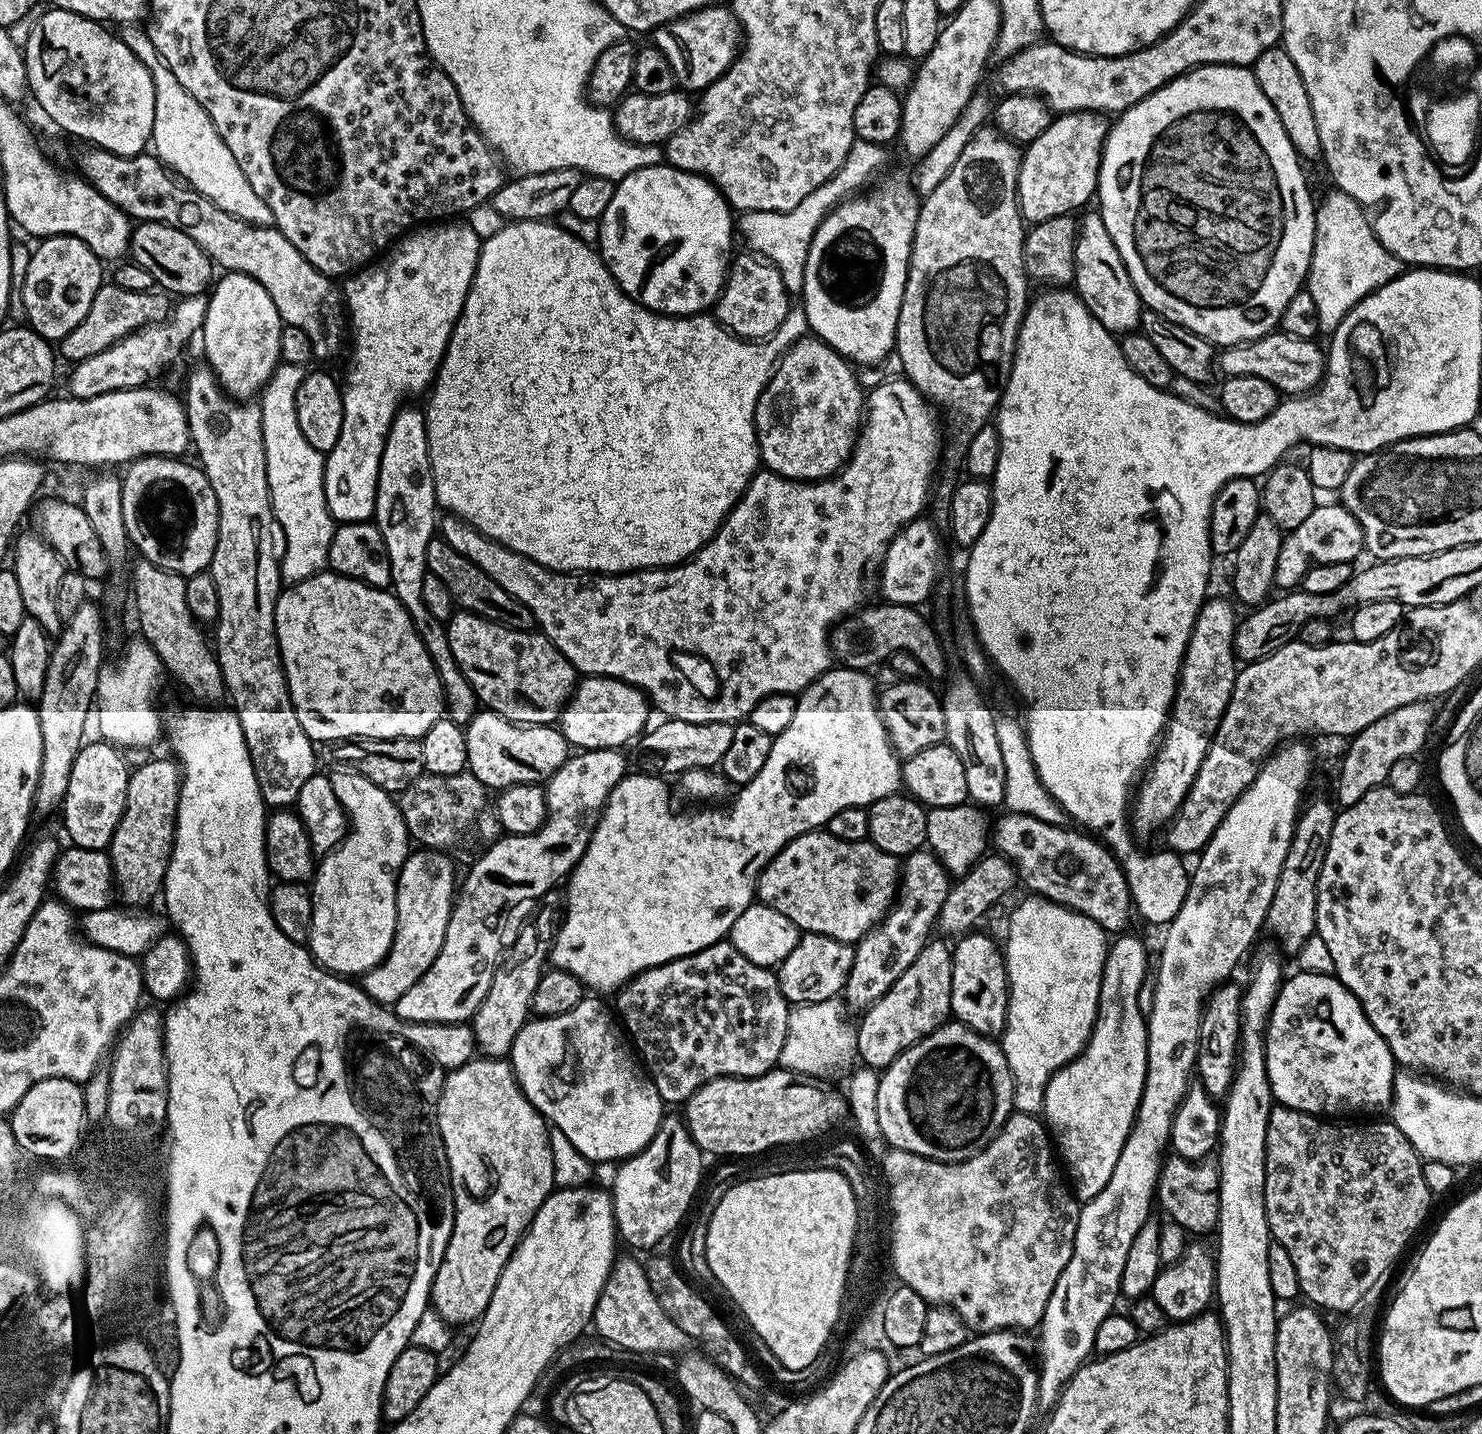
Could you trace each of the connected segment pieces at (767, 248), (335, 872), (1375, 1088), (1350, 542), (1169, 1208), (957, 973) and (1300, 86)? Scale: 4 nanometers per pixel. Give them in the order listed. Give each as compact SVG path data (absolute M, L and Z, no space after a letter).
M853 140L850 154L842 162L842 166L818 190L806 194L794 210L775 212L774 210L754 210L741 212L738 216L738 236L744 239L743 247L747 251L775 264L782 274L782 282L789 293L800 294L804 290L804 271L806 270L806 254L810 254L810 242L818 230L818 226L827 218L837 204L841 204L861 190L867 189L877 179L876 175L884 168L888 156L881 145L865 140Z
M336 770L328 776L334 790L334 798L344 807L350 830L345 831L344 839L315 865L314 879L311 881L314 918L310 926L307 947L312 959L321 968L345 978L360 978L364 973L378 966L386 958L396 933L396 879L404 859L410 855L410 837L406 822L400 813L399 803L370 778L347 770Z
M1297 971L1296 976L1292 976L1283 981L1280 985L1280 992L1276 996L1276 1001L1272 1007L1272 1013L1268 1015L1268 1032L1264 1036L1264 1049L1266 1050L1266 1074L1268 1081L1272 1087L1272 1099L1277 1105L1285 1108L1293 1108L1299 1112L1308 1112L1311 1116L1319 1117L1335 1117L1335 1112L1372 1112L1368 1114L1380 1114L1380 1112L1389 1107L1392 1102L1392 1092L1396 1088L1396 1077L1398 1075L1398 1065L1392 1059L1392 1052L1386 1046L1386 1042L1378 1034L1378 1030L1374 1030L1374 1026L1370 1026L1370 1022L1366 1018L1366 1014L1362 1010L1362 1006L1356 1000L1354 994L1350 994L1350 990L1336 979L1335 975L1325 974L1322 972L1302 972Z
M1339 502L1321 503L1293 532L1285 535L1282 550L1278 550L1278 570L1276 571L1275 587L1280 590L1292 590L1299 585L1308 571L1316 564L1330 562L1346 562L1352 564L1359 552L1363 553L1364 535L1362 526Z
M1209 1154L1202 1160L1195 1162L1177 1156L1169 1155L1165 1159L1160 1177L1156 1183L1155 1199L1158 1201L1158 1208L1168 1215L1167 1219L1174 1224L1181 1224L1189 1233L1195 1234L1203 1228L1211 1229L1216 1223L1216 1215L1220 1213L1220 1157L1216 1154Z
M973 930L957 939L952 948L954 974L950 978L951 1015L970 1030L989 1038L1001 1035L1006 1026L1008 1013L1008 971L1004 965L1004 954L999 943L996 944L981 930Z
M1283 46L1266 50L1251 65L1258 86L1266 98L1270 98L1270 106L1274 106L1274 114L1278 114L1278 122L1282 122L1282 130L1286 130L1286 138L1290 138L1290 146L1294 146L1301 161L1319 161L1322 156L1322 138L1318 138L1318 126L1314 122L1314 109L1310 106L1310 94L1306 94L1306 86L1302 82L1302 74L1298 74L1298 66L1286 54Z

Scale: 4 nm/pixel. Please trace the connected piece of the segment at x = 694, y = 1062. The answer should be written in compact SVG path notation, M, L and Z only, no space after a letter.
M727 939L669 964L639 972L615 993L614 999L619 1023L665 1105L683 1105L711 1080L723 1076L761 1076L780 1063L790 1011L788 1000L780 989L780 977L773 969L758 966L750 962L750 958L738 954Z

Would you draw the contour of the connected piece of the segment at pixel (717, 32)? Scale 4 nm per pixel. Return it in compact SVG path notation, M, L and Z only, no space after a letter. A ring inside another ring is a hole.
M728 6L703 8L686 14L657 28L651 33L650 40L658 50L662 50L662 54L666 54L677 85L689 94L699 94L718 78L722 78L722 74L726 74L728 67L740 55L742 47L740 23Z

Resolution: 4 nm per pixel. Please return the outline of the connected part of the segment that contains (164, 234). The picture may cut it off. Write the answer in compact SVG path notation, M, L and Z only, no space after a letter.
M149 220L137 223L133 227L132 237L128 239L128 252L131 263L142 266L142 270L150 270L156 285L173 297L201 295L205 291L203 288L207 289L213 283L212 259L204 253L202 246L198 246L198 242L194 242L194 238L190 238L190 234L182 234L182 230L174 226Z

